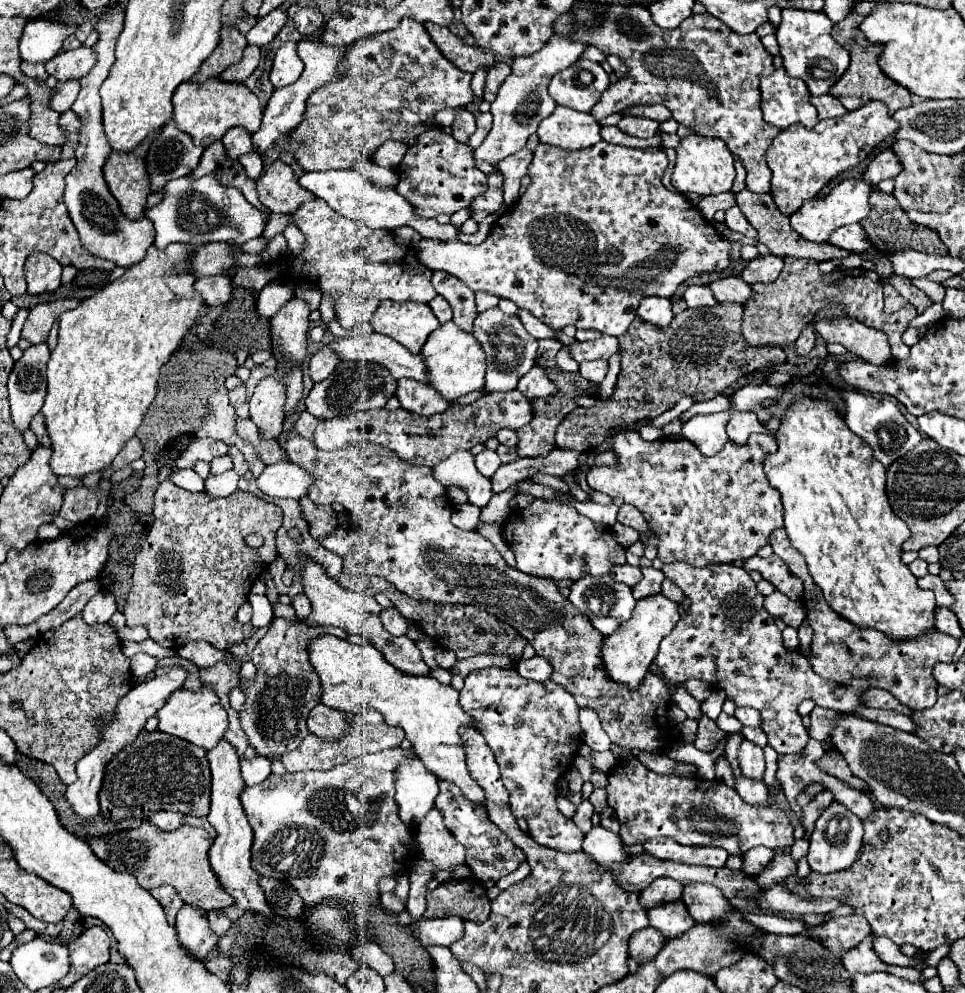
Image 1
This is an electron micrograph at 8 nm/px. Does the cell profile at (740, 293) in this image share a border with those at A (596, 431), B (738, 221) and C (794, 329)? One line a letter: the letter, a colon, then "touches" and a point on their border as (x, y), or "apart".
A: touches (731, 301)
B: apart
C: touches (751, 294)

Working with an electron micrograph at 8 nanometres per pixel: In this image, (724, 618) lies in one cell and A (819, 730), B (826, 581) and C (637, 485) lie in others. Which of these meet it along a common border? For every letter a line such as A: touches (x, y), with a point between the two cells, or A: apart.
A: touches (831, 708)
B: apart
C: touches (696, 566)

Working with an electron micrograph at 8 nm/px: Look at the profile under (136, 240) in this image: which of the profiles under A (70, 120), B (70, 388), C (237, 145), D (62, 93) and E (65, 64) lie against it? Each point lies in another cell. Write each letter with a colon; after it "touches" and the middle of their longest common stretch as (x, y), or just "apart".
A: touches (80, 119)
B: touches (141, 259)
C: apart
D: touches (77, 95)
E: touches (93, 65)

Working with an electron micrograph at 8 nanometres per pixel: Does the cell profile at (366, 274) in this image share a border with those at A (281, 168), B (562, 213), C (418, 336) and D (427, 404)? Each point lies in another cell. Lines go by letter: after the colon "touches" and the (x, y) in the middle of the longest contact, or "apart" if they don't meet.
A: touches (301, 204)
B: touches (421, 263)
C: touches (396, 301)
D: apart

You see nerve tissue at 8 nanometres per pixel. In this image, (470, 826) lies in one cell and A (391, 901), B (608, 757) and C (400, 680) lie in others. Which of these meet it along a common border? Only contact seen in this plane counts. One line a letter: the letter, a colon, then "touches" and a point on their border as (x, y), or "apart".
A: apart
B: apart
C: touches (462, 792)

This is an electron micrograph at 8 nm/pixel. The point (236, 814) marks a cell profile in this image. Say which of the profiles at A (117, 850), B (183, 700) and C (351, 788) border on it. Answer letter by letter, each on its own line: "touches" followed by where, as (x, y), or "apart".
A: touches (219, 878)
B: touches (215, 745)
C: touches (251, 830)

